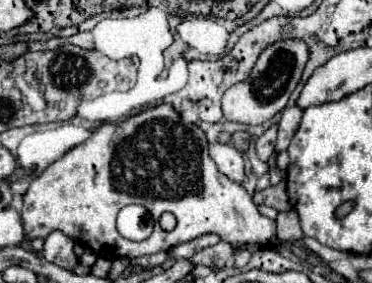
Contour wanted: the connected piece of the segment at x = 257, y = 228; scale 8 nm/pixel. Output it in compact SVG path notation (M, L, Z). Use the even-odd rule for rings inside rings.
M172 104L148 108L118 124L104 122L92 130L88 140L30 182L24 194L22 224L30 240L60 230L106 260L170 250L202 234L218 234L232 246L266 244L276 236L274 220L258 212L252 196L238 182L218 172L208 156L206 134L196 124L184 124ZM128 204L144 206L156 222L164 212L172 212L178 224L172 232L154 226L148 240L130 242L116 230L116 214Z

